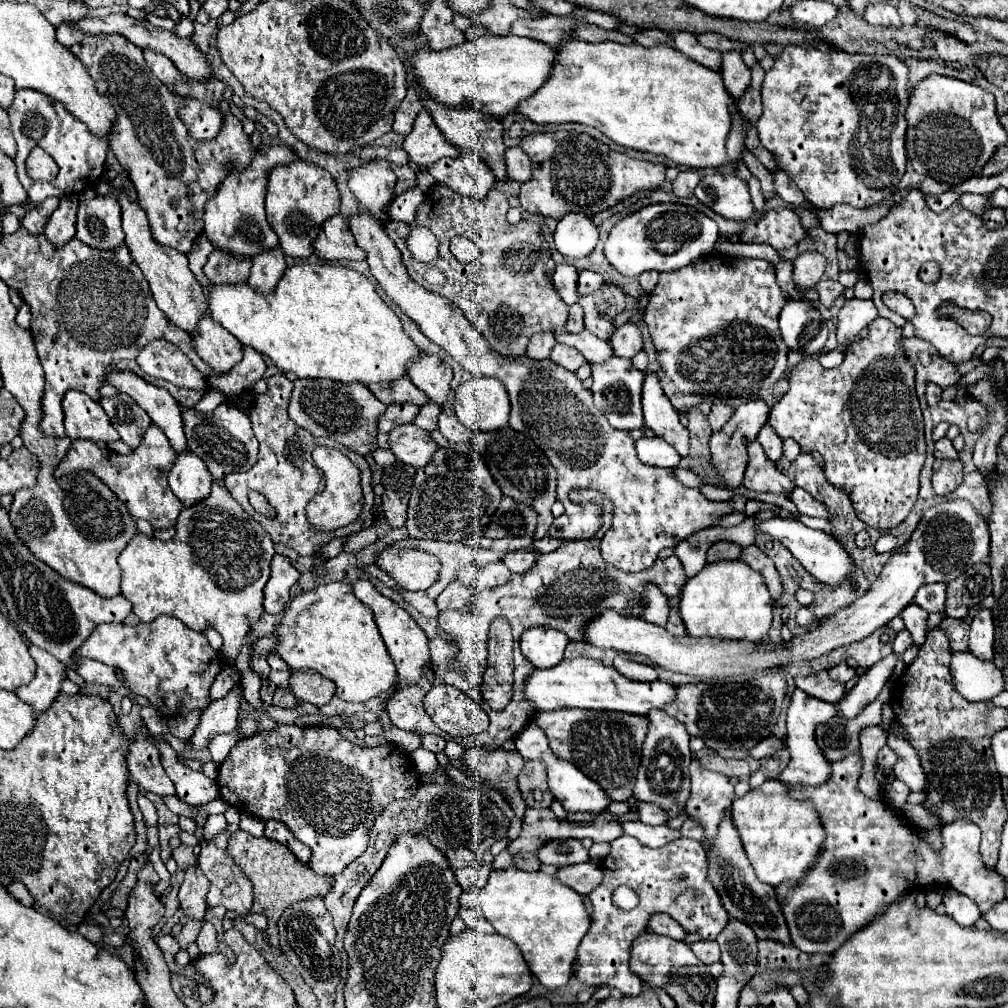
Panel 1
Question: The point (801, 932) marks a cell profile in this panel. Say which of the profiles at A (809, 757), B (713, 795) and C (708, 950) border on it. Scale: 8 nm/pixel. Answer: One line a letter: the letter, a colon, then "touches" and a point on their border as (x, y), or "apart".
A: touches (818, 783)
B: apart
C: apart

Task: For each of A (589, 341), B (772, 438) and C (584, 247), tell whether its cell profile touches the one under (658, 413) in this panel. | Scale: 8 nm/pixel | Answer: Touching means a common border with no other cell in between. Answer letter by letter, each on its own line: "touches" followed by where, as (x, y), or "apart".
A: apart
B: apart
C: apart

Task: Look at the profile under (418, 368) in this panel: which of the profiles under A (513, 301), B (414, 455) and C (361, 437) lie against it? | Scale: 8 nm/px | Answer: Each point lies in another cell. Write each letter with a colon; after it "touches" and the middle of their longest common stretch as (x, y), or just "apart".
A: apart
B: apart
C: apart

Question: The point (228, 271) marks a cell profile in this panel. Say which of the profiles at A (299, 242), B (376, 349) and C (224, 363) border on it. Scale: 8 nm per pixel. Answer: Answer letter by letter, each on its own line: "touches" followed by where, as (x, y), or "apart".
A: apart
B: touches (229, 284)
C: apart

